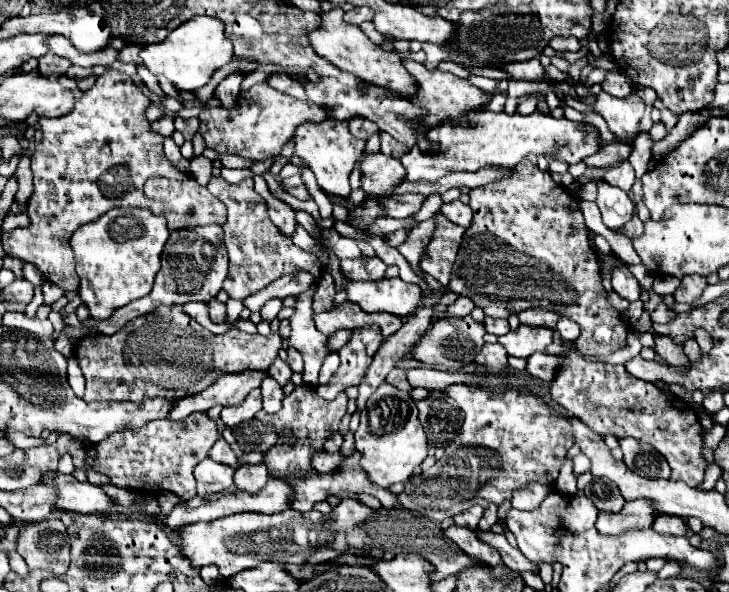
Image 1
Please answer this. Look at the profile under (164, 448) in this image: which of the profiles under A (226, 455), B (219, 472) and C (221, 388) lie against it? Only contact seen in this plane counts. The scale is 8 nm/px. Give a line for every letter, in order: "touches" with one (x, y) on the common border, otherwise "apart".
A: touches (212, 446)
B: touches (194, 476)
C: touches (184, 418)

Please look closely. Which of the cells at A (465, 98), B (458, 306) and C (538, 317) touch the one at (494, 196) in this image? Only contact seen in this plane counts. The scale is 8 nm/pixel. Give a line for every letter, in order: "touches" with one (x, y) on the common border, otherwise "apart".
A: apart
B: touches (469, 298)
C: touches (541, 308)

